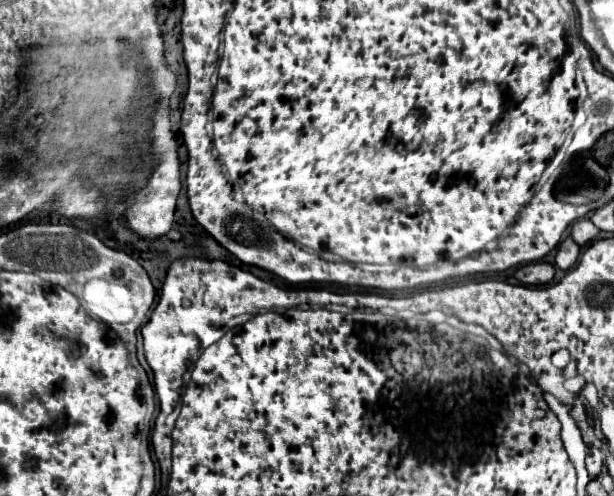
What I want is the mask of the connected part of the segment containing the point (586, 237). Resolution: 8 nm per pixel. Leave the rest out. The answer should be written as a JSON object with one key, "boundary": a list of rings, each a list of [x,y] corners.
{"boundary":[[[584,218],[584,220],[574,222],[570,236],[572,236],[572,240],[574,240],[578,246],[584,246],[584,244],[588,244],[590,240],[594,240],[594,238],[598,236],[598,228],[596,228],[588,218]]]}

